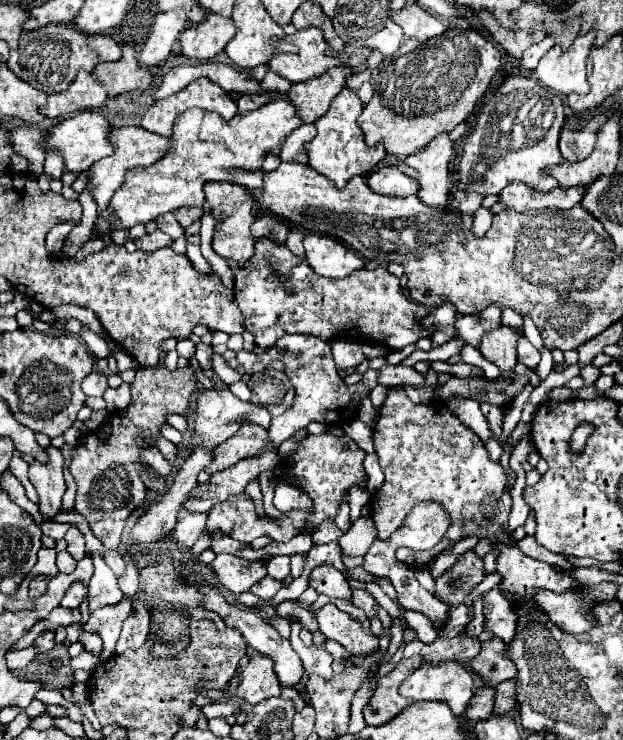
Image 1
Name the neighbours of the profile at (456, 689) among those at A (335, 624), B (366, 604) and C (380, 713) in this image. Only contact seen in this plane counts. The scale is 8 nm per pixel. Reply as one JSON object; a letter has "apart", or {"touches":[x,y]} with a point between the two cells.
{"A":"apart","B":"apart","C":{"touches":[404,679]}}

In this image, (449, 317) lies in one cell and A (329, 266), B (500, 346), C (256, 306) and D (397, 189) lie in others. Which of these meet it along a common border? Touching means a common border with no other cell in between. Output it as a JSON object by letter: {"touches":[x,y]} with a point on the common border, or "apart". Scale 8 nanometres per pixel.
{"A":"apart","B":"apart","C":{"touches":[427,326]},"D":"apart"}

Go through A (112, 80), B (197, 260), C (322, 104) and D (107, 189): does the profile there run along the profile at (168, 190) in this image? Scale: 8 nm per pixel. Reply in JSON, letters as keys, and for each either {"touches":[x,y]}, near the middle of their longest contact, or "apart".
{"A":"apart","B":"apart","C":{"touches":[296,111]},"D":{"touches":[134,169]}}

